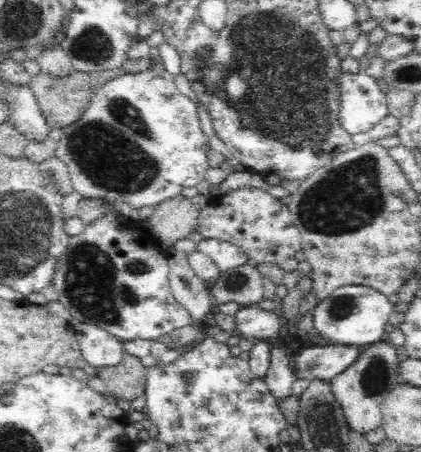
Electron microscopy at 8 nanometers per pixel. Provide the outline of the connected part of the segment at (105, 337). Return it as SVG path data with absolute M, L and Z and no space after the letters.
M75 322L75 333L85 361L93 367L117 365L124 356L122 341L108 331L82 322Z

